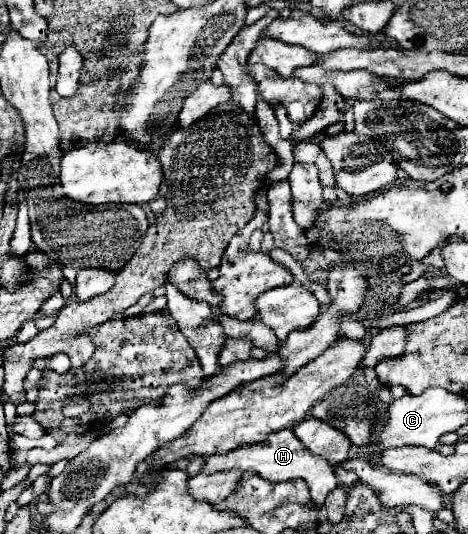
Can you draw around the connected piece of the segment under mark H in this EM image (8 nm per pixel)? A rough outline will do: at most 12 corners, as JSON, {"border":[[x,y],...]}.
{"border":[[293,430],[206,456],[202,472],[255,472],[271,482],[303,478],[323,506],[333,466],[309,454]]}

